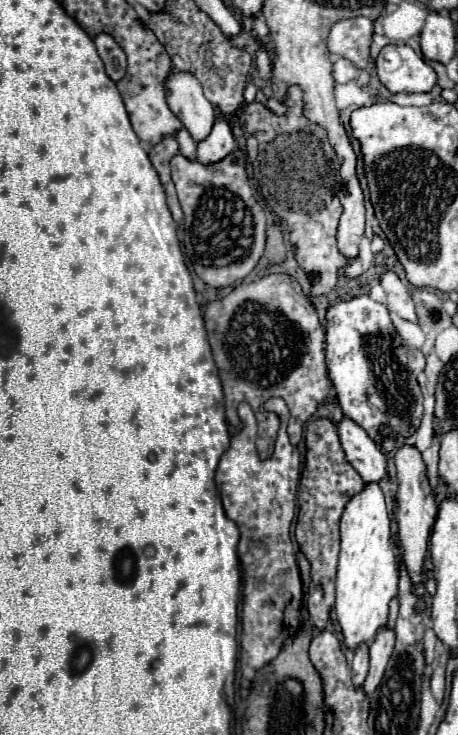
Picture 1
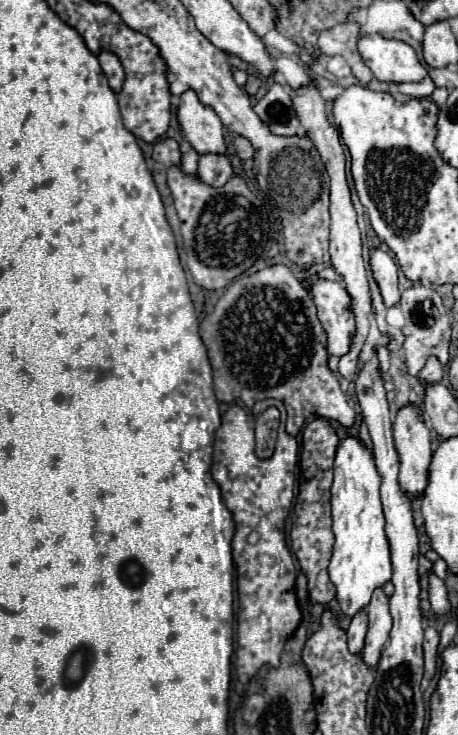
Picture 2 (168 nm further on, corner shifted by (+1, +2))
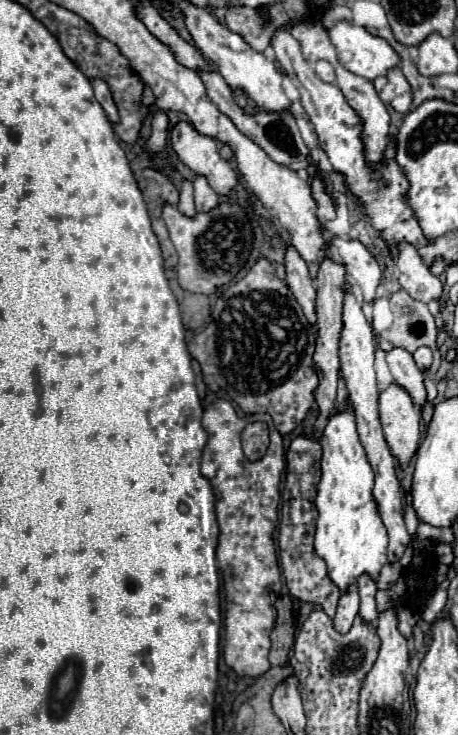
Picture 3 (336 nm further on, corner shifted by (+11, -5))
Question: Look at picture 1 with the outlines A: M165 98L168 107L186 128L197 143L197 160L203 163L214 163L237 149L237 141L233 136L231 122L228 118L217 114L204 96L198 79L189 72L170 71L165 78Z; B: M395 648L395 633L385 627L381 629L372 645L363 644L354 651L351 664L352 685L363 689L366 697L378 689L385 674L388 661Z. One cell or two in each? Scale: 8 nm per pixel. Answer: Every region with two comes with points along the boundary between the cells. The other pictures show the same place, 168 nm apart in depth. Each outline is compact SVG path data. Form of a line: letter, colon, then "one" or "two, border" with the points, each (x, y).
A: two, border (217, 114), (211, 129), (197, 143)
B: two, border (369, 645), (368, 671), (361, 686), (362, 688)

